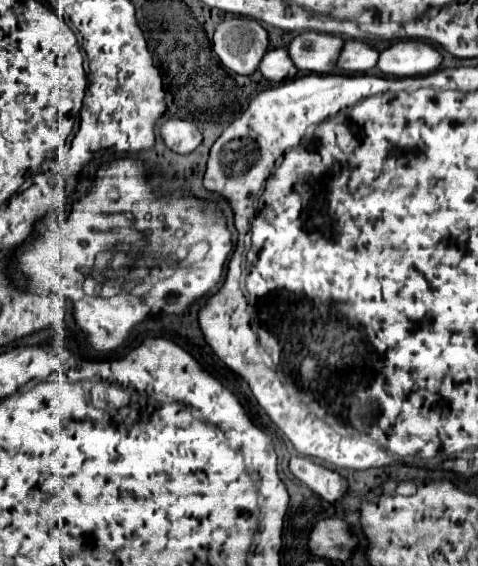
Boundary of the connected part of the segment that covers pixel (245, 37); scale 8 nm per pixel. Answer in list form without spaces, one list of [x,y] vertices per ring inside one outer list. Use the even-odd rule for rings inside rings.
[[[250,18],[222,22],[214,32],[214,50],[222,64],[236,74],[254,74],[268,52],[268,32]]]

